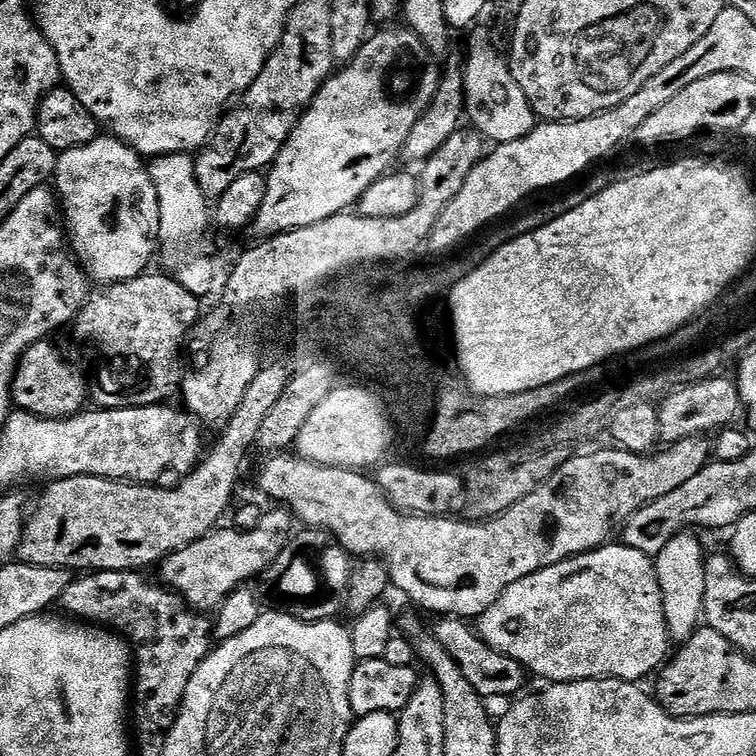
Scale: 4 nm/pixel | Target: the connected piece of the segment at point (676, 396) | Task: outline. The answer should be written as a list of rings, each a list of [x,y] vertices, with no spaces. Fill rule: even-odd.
[[[719,374],[712,379],[677,388],[676,392],[660,401],[660,438],[665,445],[708,434],[704,432],[715,433],[717,430],[735,425],[739,416],[741,419],[745,406],[740,401],[740,389],[735,379],[727,380],[726,376]]]

